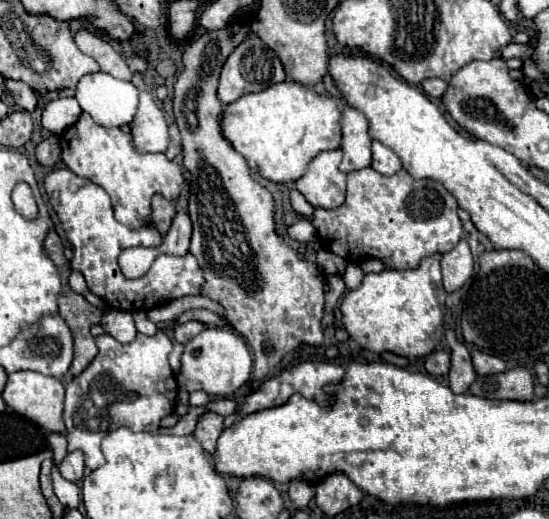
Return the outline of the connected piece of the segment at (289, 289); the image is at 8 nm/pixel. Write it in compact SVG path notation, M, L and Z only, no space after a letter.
M227 25L225 29L205 31L203 35L189 41L183 51L183 71L175 83L173 111L183 139L183 167L191 173L187 209L193 221L193 237L189 251L199 259L199 265L205 271L203 295L219 301L225 307L231 327L241 333L253 347L253 377L263 379L281 361L281 357L287 355L287 351L293 351L297 345L321 345L321 319L325 313L325 275L315 263L301 259L277 233L273 195L251 177L247 161L233 149L233 145L229 145L229 141L221 133L223 103L217 99L221 65L249 33L249 25Z

